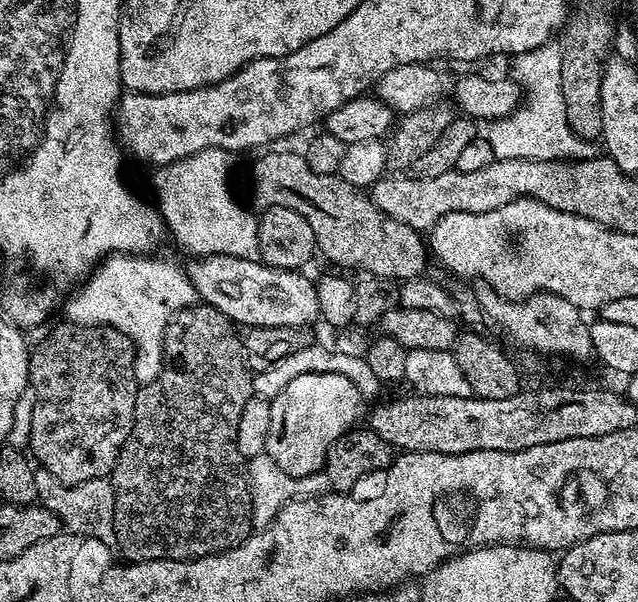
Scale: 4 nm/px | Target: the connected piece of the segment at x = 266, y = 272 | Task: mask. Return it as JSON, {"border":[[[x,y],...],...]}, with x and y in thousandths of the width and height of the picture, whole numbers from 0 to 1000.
{"border":[[[370,424],[321,425],[303,430],[301,435],[301,440],[293,440],[292,450],[309,493],[318,503],[348,515],[348,522],[354,522],[354,528],[361,528],[364,537],[371,542],[381,542],[384,547],[415,545],[417,542],[455,542],[456,545],[481,547],[483,537],[500,527],[502,510],[498,508],[494,470],[487,463],[483,467],[475,458],[478,455],[475,450],[456,452],[455,449],[425,445],[422,439],[412,437],[406,430]]]}

